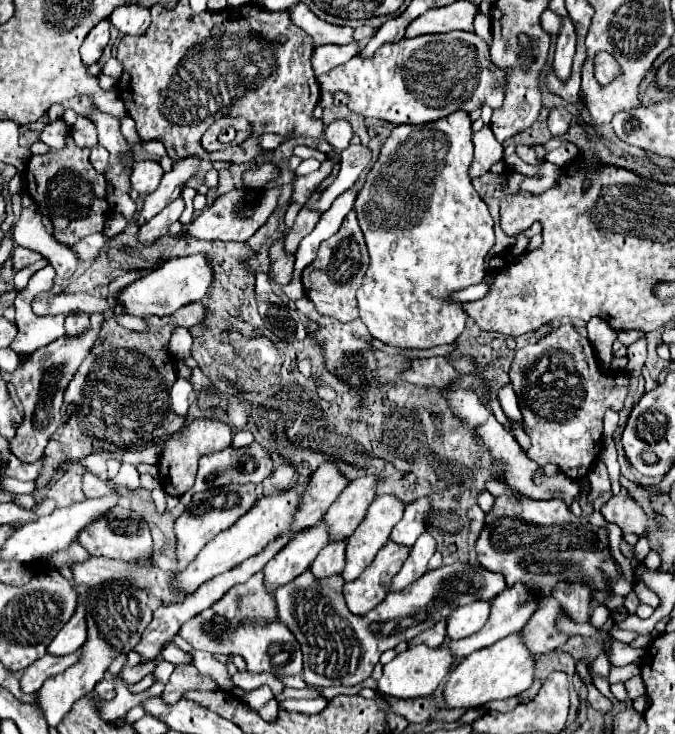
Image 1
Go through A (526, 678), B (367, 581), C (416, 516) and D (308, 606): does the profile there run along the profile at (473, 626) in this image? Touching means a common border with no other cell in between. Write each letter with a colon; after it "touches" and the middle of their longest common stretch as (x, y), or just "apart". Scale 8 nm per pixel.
A: apart
B: apart
C: apart
D: touches (467, 603)

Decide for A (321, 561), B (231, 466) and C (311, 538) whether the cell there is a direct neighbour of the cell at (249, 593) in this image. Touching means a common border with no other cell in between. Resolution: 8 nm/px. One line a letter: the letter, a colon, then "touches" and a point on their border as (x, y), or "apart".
A: apart
B: apart
C: touches (264, 584)

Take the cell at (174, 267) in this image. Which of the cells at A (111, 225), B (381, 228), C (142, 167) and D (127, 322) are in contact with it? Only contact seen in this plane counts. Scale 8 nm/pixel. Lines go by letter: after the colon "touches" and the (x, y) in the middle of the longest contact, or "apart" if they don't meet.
A: apart
B: apart
C: apart
D: touches (133, 316)

